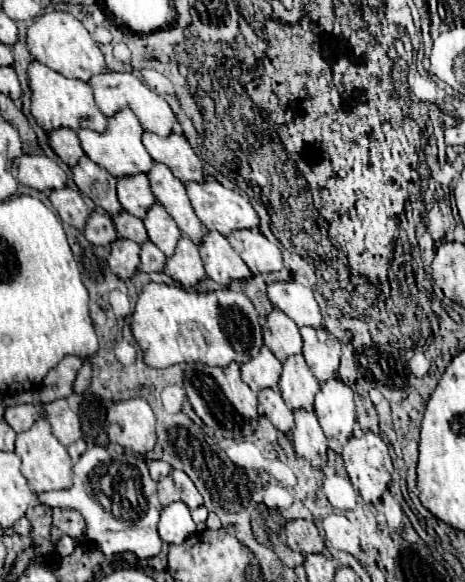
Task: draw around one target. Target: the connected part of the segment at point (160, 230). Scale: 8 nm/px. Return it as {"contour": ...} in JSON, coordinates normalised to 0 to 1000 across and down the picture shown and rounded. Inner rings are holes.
{"contour":[[[331,347],[318,361],[318,368],[310,371],[310,388],[318,399],[318,409],[357,436],[370,440],[378,416],[387,409],[387,392],[378,388],[378,381],[370,378],[370,371],[353,361],[348,351]]]}

